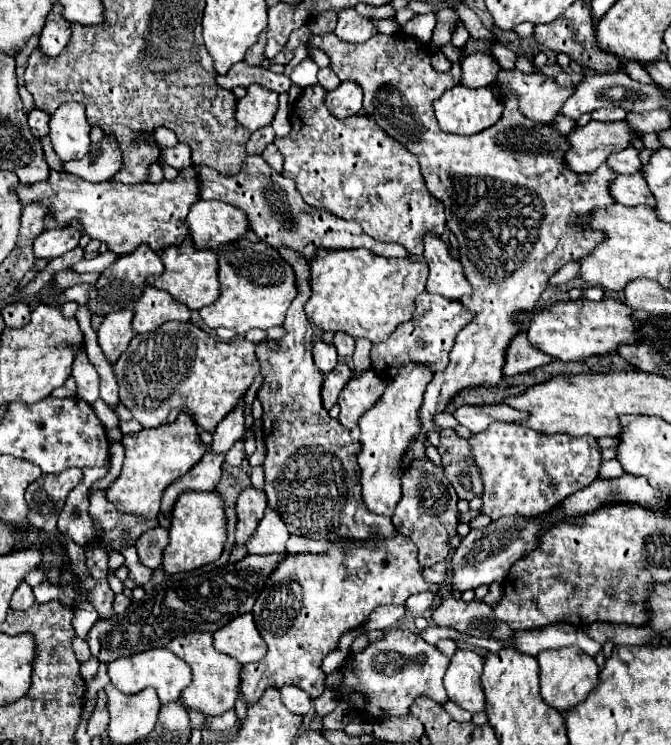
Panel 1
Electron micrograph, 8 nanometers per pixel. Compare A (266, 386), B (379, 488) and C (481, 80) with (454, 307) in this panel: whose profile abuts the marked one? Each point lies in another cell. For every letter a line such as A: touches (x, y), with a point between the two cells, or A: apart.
A: apart
B: touches (407, 363)
C: apart

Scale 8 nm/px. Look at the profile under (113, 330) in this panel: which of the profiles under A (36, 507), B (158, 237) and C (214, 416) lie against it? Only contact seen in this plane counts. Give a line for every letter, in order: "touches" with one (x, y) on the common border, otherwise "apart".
A: apart
B: apart
C: touches (125, 349)

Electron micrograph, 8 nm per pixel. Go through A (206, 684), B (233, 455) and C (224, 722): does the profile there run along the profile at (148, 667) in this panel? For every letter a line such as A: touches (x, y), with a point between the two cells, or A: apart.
A: touches (187, 664)
B: apart
C: apart

